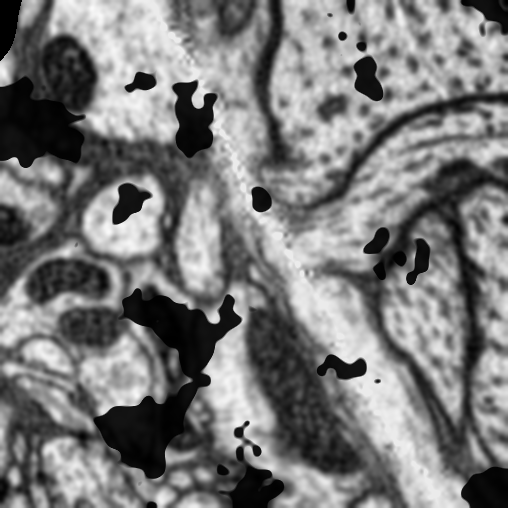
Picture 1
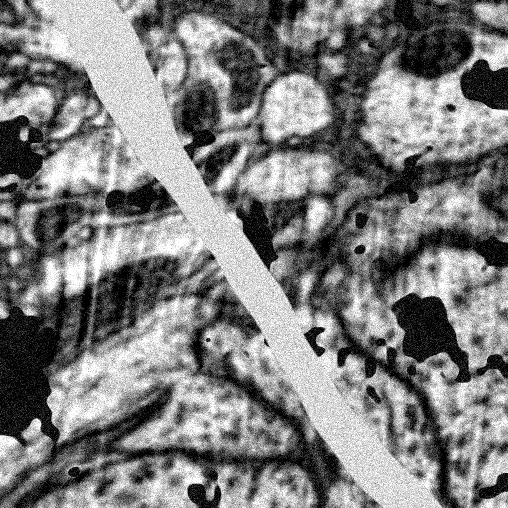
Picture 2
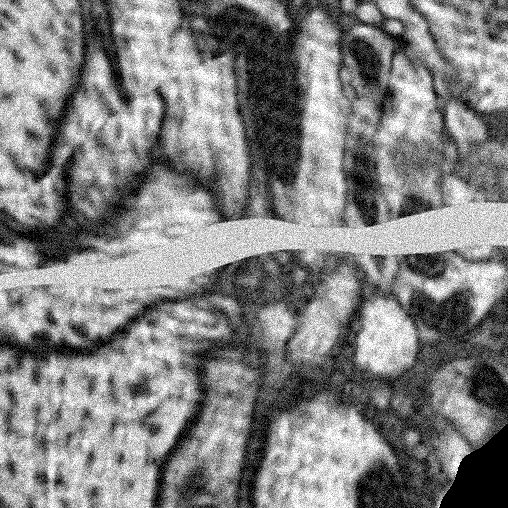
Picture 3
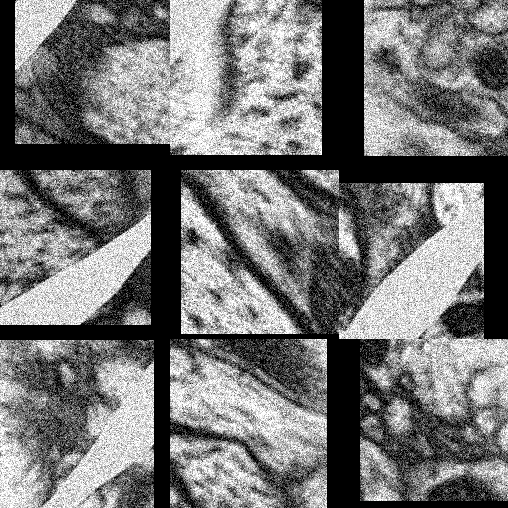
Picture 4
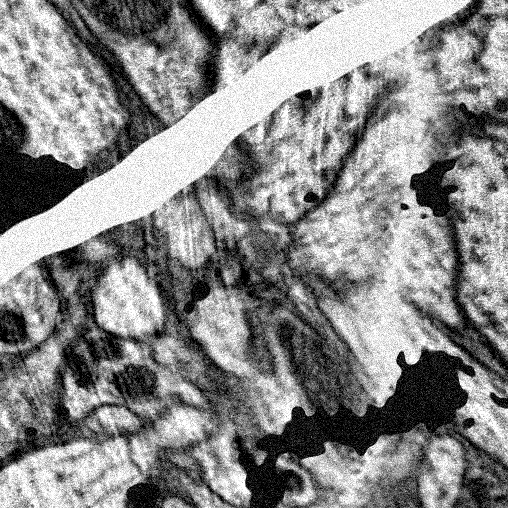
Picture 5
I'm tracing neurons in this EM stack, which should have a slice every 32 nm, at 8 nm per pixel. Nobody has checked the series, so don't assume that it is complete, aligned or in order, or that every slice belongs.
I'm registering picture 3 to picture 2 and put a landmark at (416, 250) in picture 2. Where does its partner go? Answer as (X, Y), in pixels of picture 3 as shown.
(198, 383)

